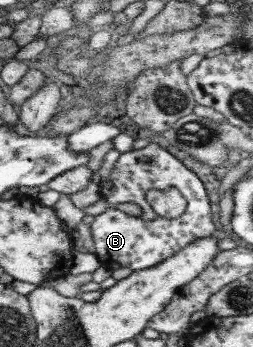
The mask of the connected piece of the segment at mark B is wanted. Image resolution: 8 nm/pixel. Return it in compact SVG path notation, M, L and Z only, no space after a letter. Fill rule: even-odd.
M151 142L144 149L137 149L136 151L129 151L119 156L115 163L115 171L111 173L107 183L100 185L100 192L102 198L109 204L109 209L101 215L95 217L95 221L91 223L91 237L93 238L93 245L95 246L94 254L97 255L101 265L111 270L118 270L120 268L129 268L132 272L137 272L143 269L148 269L165 261L179 249L183 249L186 245L201 239L202 237L209 237L218 228L213 223L213 214L211 214L211 201L209 195L201 183L198 176L188 169L179 159L171 155L169 151L162 149L159 145ZM150 189L178 189L185 197L187 206L186 211L181 216L169 220L157 215L153 209L149 207L146 201L147 192ZM133 203L141 208L142 215L140 217L131 217L119 209L115 209L115 204Z

